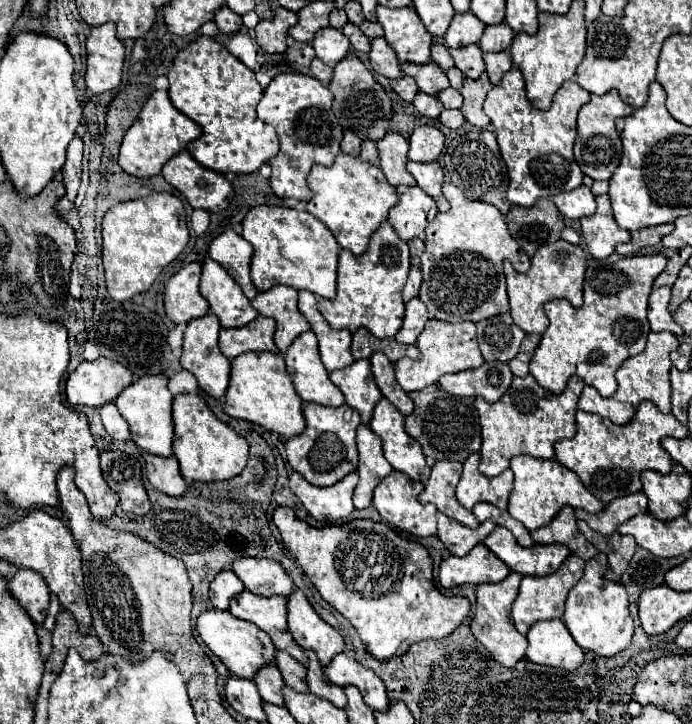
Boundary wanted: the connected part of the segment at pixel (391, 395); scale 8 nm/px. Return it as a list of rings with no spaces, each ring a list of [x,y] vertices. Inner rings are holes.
[[[374,353],[370,357],[372,363],[372,373],[374,379],[382,391],[382,395],[396,405],[396,409],[402,415],[410,415],[414,411],[414,401],[408,397],[408,393],[398,385],[396,377],[394,377],[394,365],[388,361],[388,357],[384,357],[382,353]]]

